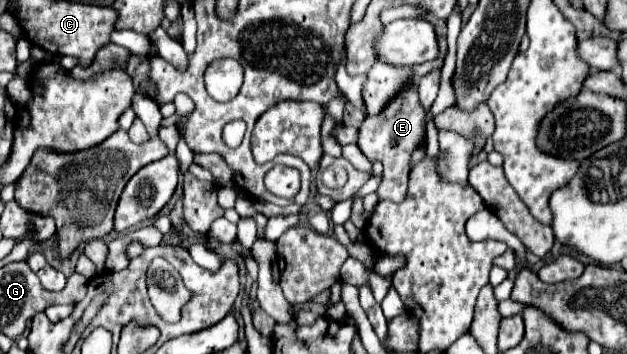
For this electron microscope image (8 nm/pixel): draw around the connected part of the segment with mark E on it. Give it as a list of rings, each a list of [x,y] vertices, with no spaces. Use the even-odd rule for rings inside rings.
[[[407,90],[403,98],[395,98],[391,106],[379,116],[367,116],[359,126],[359,148],[369,160],[381,160],[385,166],[385,180],[379,186],[377,194],[381,198],[395,198],[401,200],[407,192],[407,174],[411,156],[419,146],[425,146],[425,114],[419,110],[419,98],[415,98],[415,90]]]

